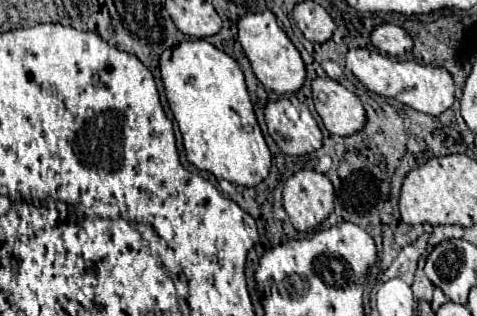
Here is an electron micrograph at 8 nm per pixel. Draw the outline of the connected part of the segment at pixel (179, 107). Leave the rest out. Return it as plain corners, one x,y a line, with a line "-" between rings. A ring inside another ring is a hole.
191,39
191,41
181,41
175,49
165,51
161,55
159,67
169,107
183,135
183,145
189,163
193,163
201,171
213,173
217,179
227,179
229,183
243,187
255,187
263,179
267,179
271,171
271,153
257,123
253,103
247,93
245,77
237,61
227,53
219,51
217,47
213,47
211,43
207,43
205,39

